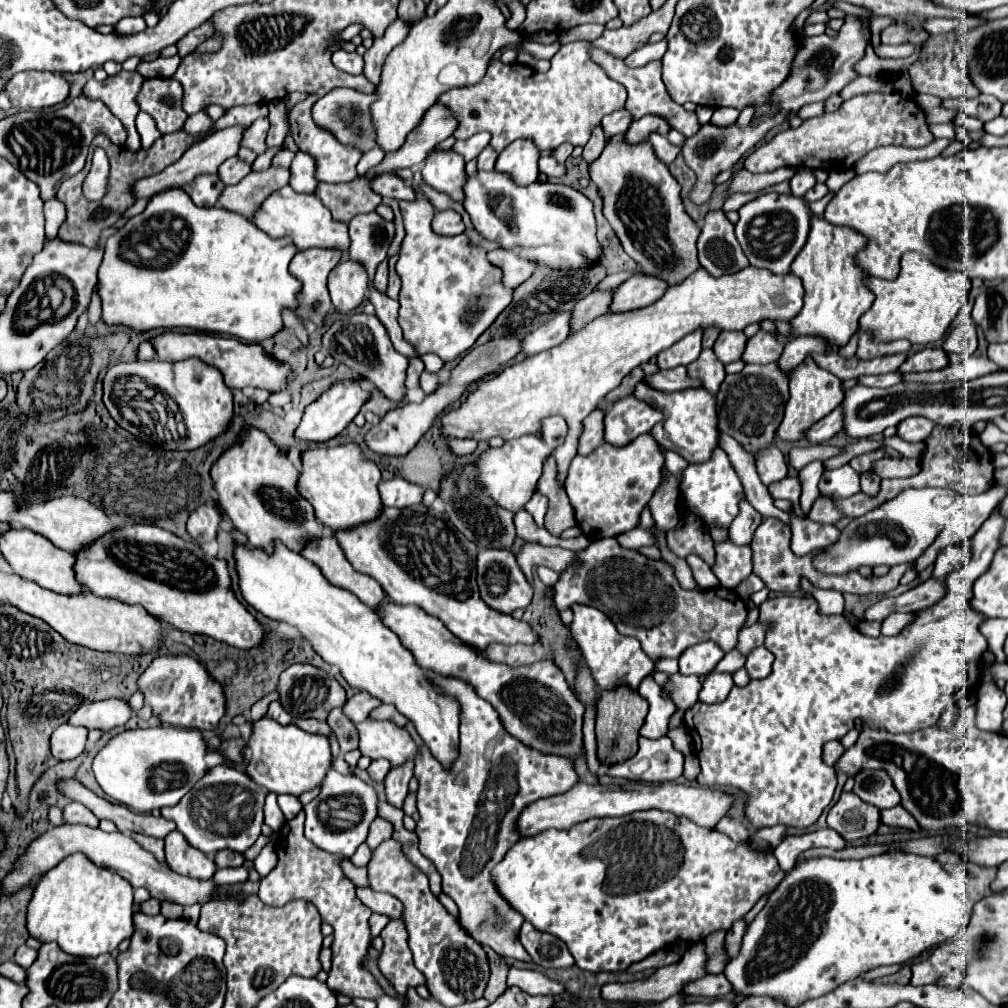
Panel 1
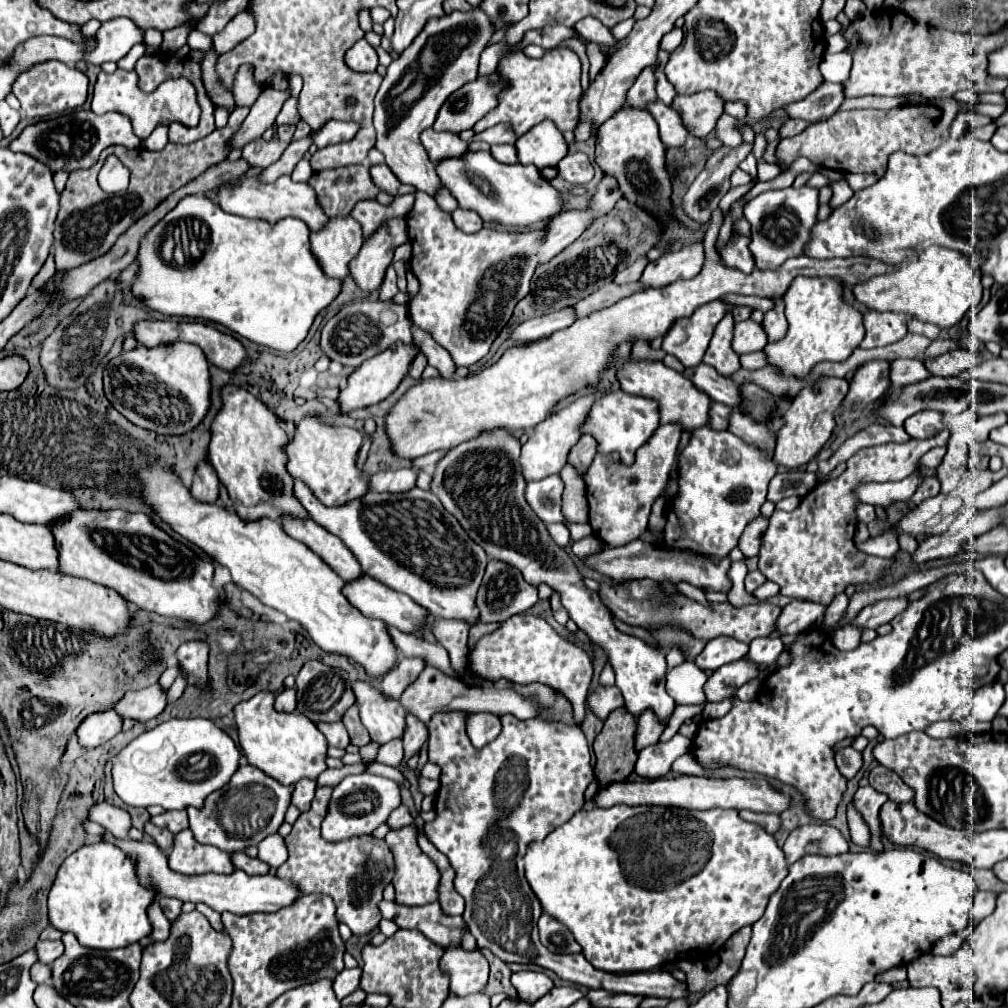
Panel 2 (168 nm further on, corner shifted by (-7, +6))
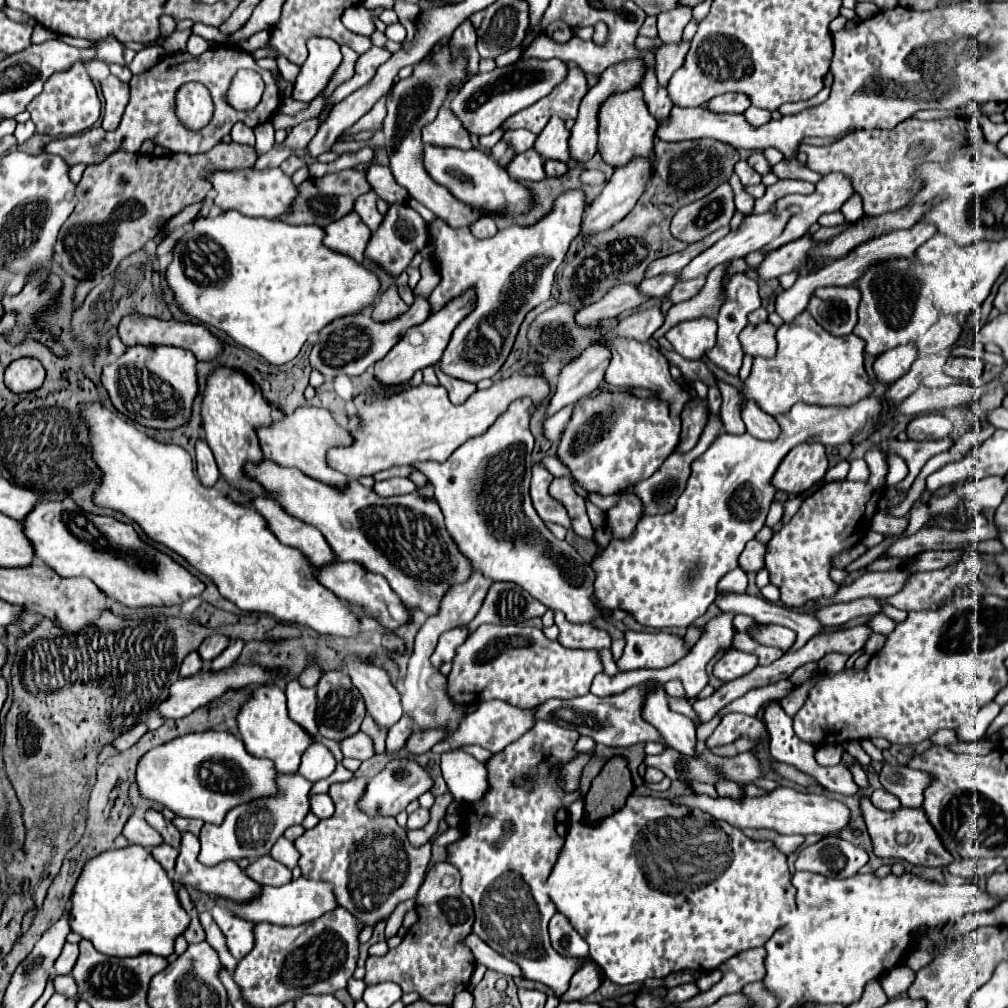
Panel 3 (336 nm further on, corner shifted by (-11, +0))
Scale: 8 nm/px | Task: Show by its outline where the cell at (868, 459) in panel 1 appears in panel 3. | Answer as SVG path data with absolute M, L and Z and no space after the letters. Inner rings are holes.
M869 450L865 454L865 462L869 466L869 478L865 482L827 482L823 484L817 492L813 492L799 508L799 512L791 518L789 524L785 524L779 532L773 534L773 538L767 544L767 554L765 554L765 568L769 570L771 584L781 590L781 602L787 608L801 608L807 602L817 602L819 598L831 598L839 586L831 580L829 572L833 568L833 558L839 556L841 552L853 548L863 540L871 526L871 518L877 512L881 494L885 492L885 476L887 476L887 458L881 450Z

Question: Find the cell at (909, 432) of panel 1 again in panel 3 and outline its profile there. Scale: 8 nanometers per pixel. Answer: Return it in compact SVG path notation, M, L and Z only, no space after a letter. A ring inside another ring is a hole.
M943 414L915 416L907 426L909 440L943 440L953 430L953 424Z

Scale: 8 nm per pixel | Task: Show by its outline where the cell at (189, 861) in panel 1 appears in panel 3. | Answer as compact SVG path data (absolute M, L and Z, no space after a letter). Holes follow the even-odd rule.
M185 832L183 838L181 838L181 846L179 846L179 856L177 856L177 862L175 862L175 882L179 884L187 884L187 886L193 886L209 896L221 896L221 898L229 898L229 900L235 900L235 902L243 902L243 900L249 900L253 896L259 894L259 884L253 882L239 866L237 862L221 862L219 866L203 866L199 860L197 860L197 854L199 854L199 838L191 832Z

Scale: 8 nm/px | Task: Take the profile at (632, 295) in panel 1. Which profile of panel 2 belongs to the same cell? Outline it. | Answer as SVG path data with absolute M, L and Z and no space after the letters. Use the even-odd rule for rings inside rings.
M699 240L675 252L667 252L661 258L649 262L641 280L649 288L655 288L655 286L661 288L675 280L695 278L701 272L703 264L705 264L705 248L703 248L703 240Z

